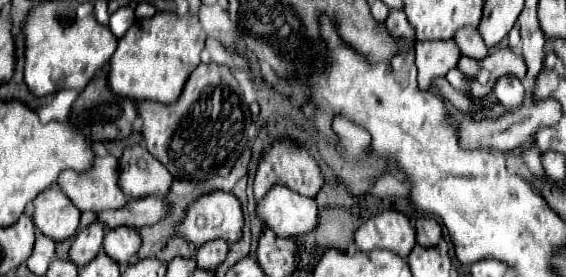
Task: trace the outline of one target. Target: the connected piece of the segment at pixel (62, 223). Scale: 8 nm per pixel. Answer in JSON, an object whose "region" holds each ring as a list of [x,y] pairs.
{"region":[[[53,186],[51,190],[43,190],[43,194],[33,200],[31,218],[43,236],[61,242],[77,232],[81,212],[75,210],[71,200],[65,194],[59,194]]]}

